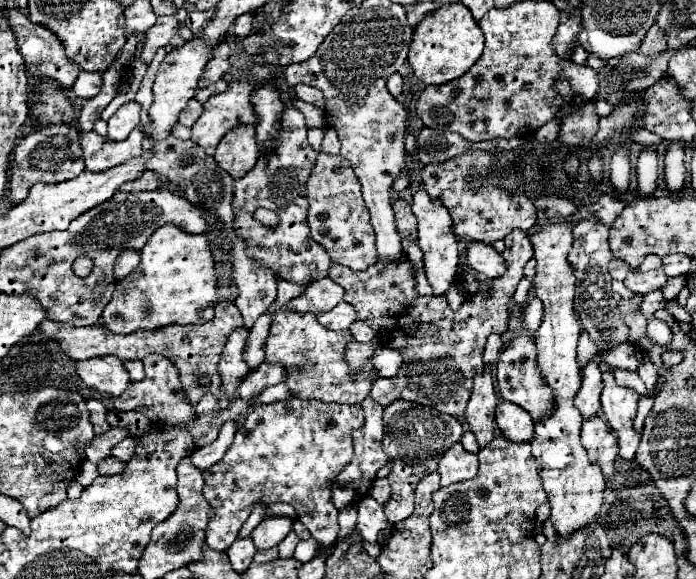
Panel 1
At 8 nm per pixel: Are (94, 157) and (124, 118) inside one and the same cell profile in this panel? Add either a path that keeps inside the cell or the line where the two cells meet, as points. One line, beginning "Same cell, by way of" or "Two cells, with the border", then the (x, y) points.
Two cells, with the border (106, 138), (112, 140), (112, 142), (121, 142), (122, 140), (126, 140), (126, 138), (128, 138), (128, 136), (137, 127), (139, 127)

